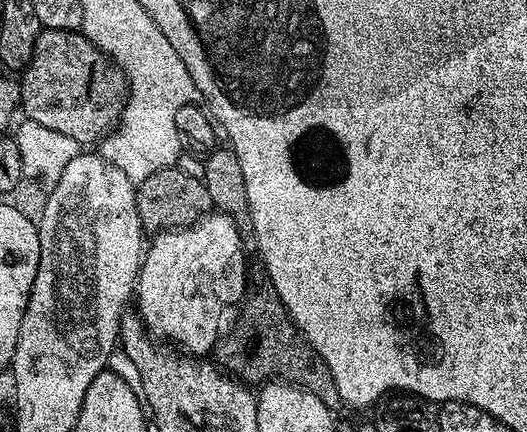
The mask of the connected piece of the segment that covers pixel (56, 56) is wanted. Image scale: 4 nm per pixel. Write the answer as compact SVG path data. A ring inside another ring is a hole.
M43 29L37 35L33 46L33 58L20 72L19 107L24 118L39 121L47 129L55 129L55 133L64 133L66 137L75 137L82 145L96 144L98 140L109 134L117 126L121 117L121 108L127 98L125 75L120 67L103 54L89 38L80 30L60 31L59 29Z

